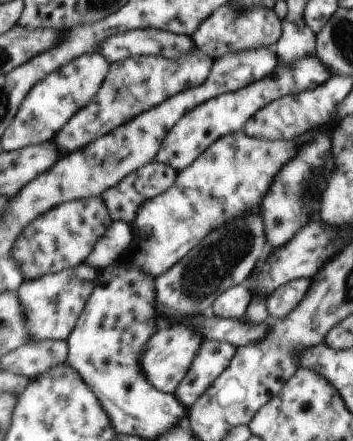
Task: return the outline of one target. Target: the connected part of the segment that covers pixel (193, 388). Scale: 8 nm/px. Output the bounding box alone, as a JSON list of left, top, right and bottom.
[173,341,236,408]

